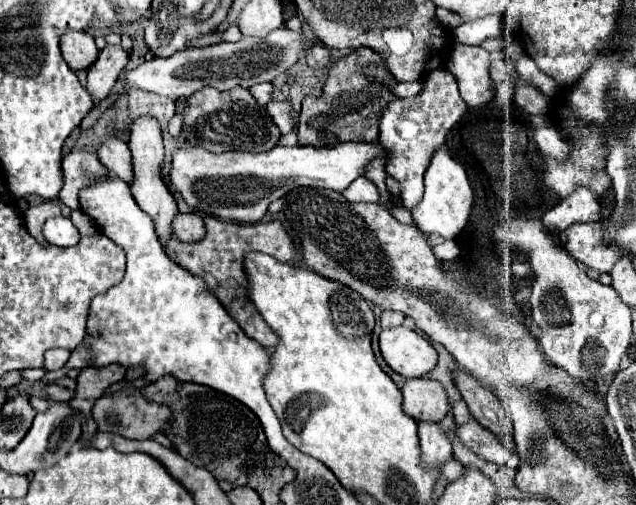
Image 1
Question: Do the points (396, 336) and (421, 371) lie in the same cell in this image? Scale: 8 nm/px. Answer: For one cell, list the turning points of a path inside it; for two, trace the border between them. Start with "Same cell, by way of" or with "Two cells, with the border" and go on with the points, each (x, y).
Same cell, by way of (413, 352)

